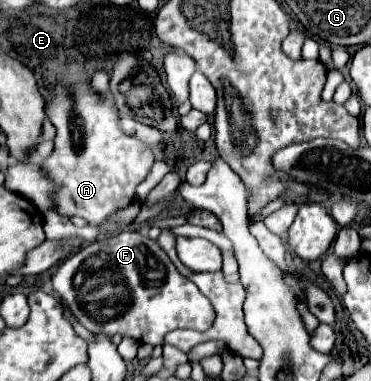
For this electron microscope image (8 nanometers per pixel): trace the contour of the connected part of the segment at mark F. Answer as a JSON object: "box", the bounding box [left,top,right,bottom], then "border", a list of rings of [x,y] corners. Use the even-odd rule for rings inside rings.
{"box":[52,201,214,347],"border":[[[132,201],[104,219],[98,225],[98,231],[108,237],[88,243],[64,259],[58,265],[52,283],[70,313],[90,333],[102,333],[108,337],[120,333],[122,337],[156,347],[162,345],[166,333],[174,329],[210,329],[214,323],[214,309],[200,289],[188,277],[178,273],[170,257],[154,239],[140,235],[136,229],[124,229],[134,223],[140,207],[138,201]],[[116,231],[120,233],[110,235]]]}

